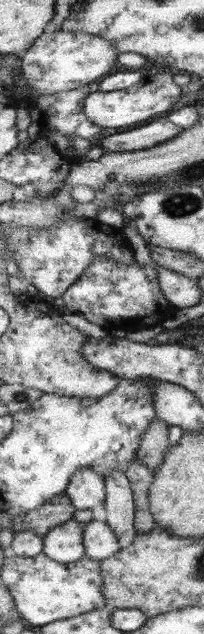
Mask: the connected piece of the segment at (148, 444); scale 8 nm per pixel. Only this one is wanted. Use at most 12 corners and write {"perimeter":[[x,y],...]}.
{"perimeter":[[155,419],[146,430],[138,459],[154,474],[172,446],[170,425]]}

